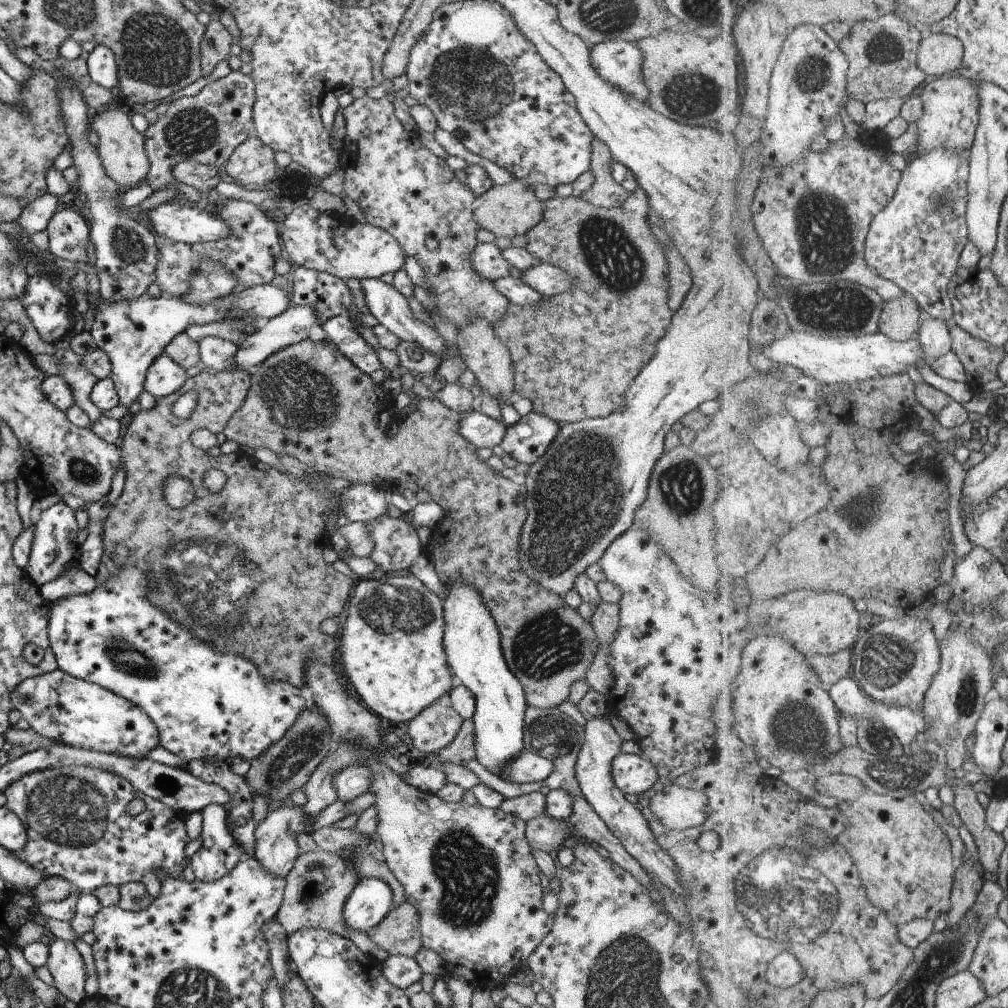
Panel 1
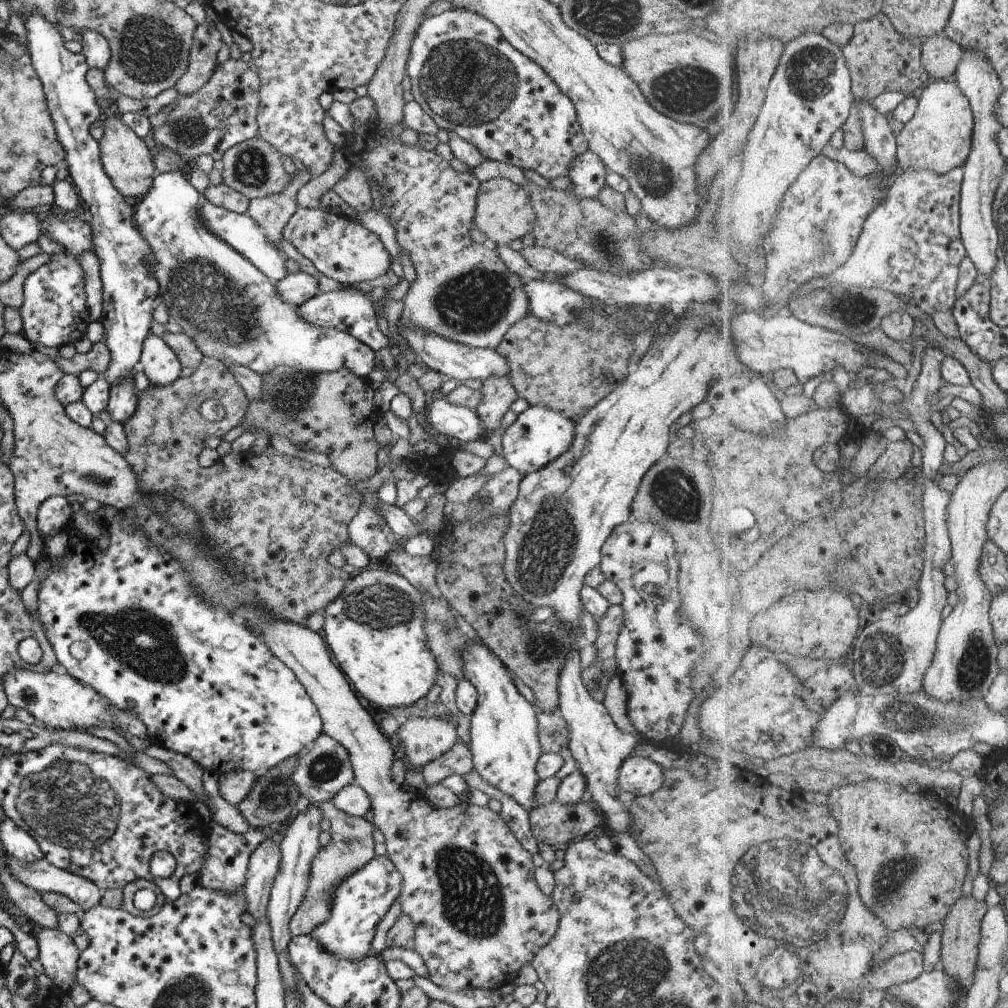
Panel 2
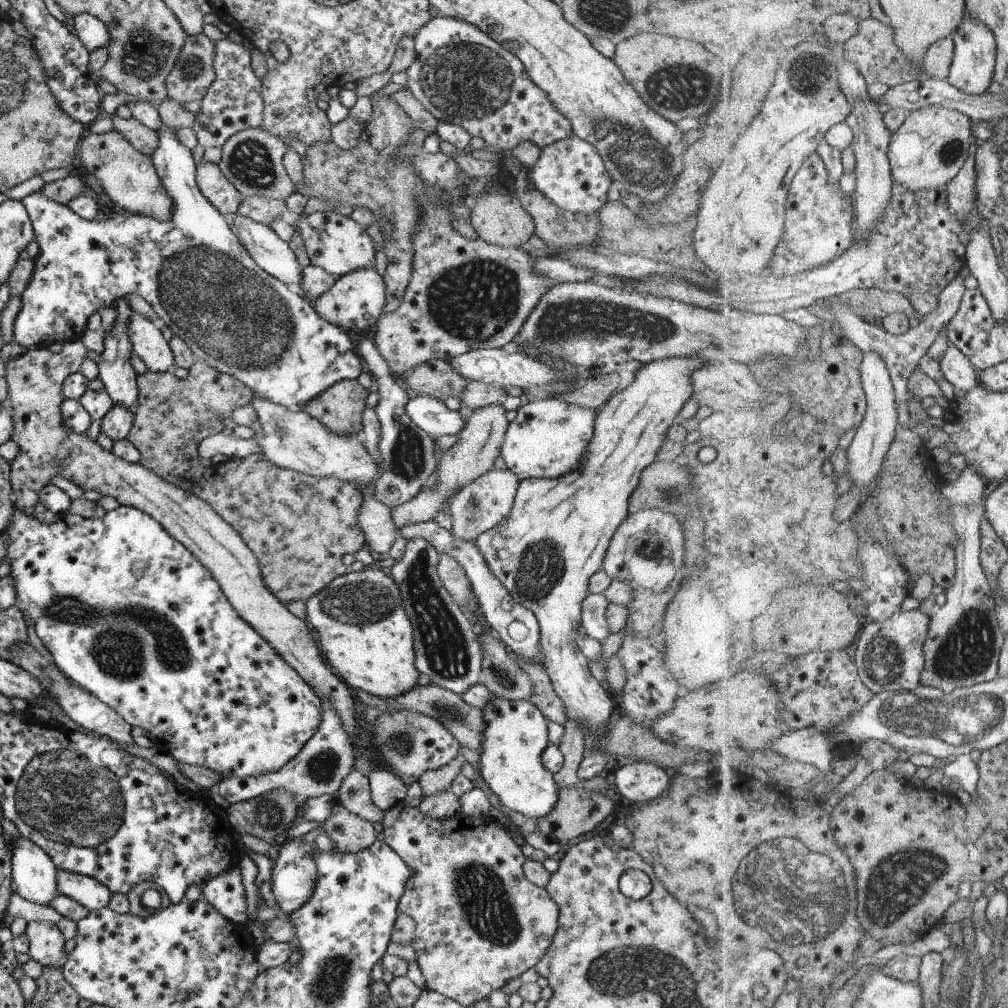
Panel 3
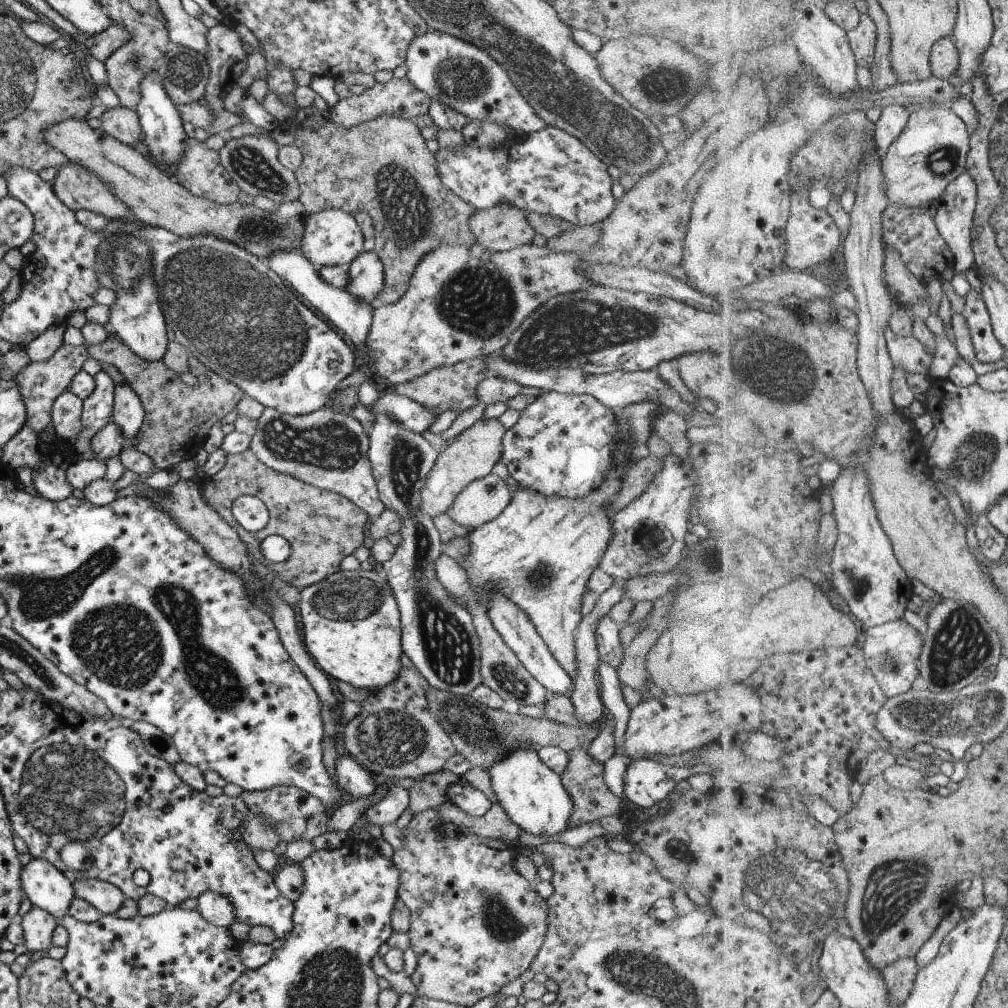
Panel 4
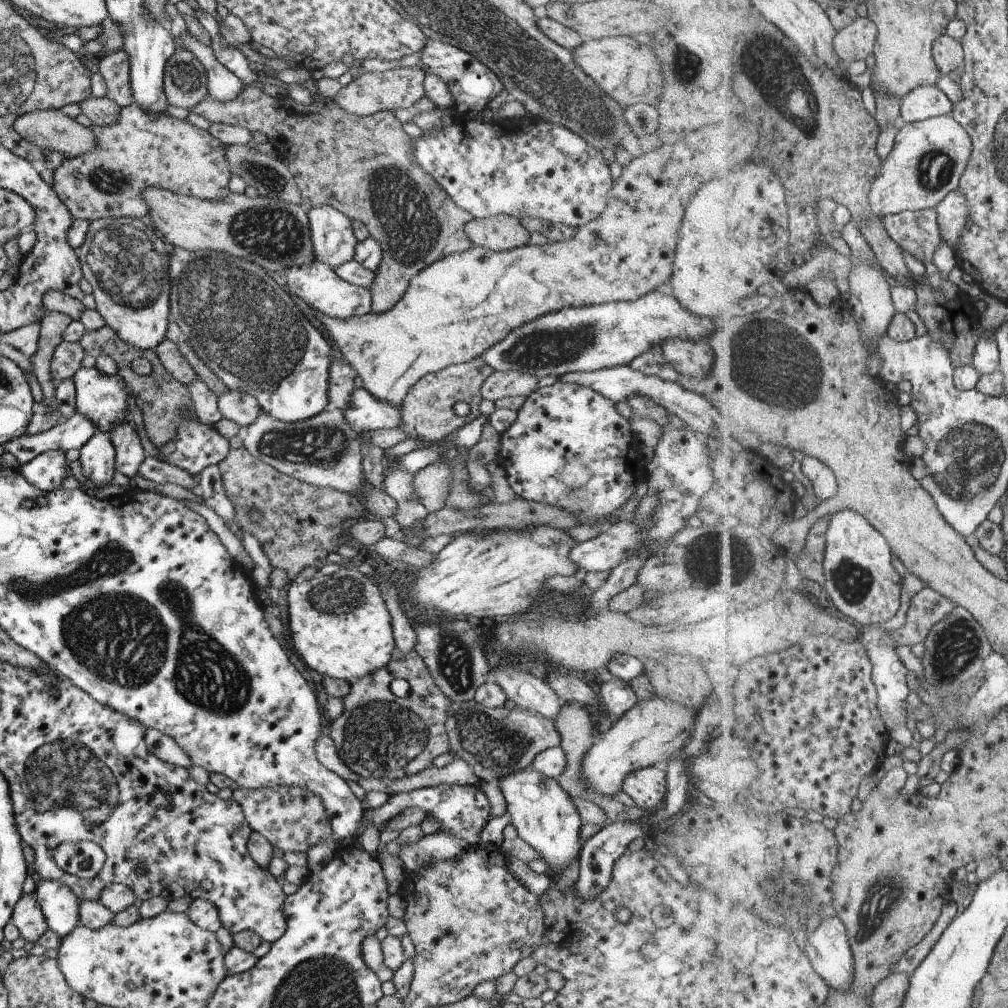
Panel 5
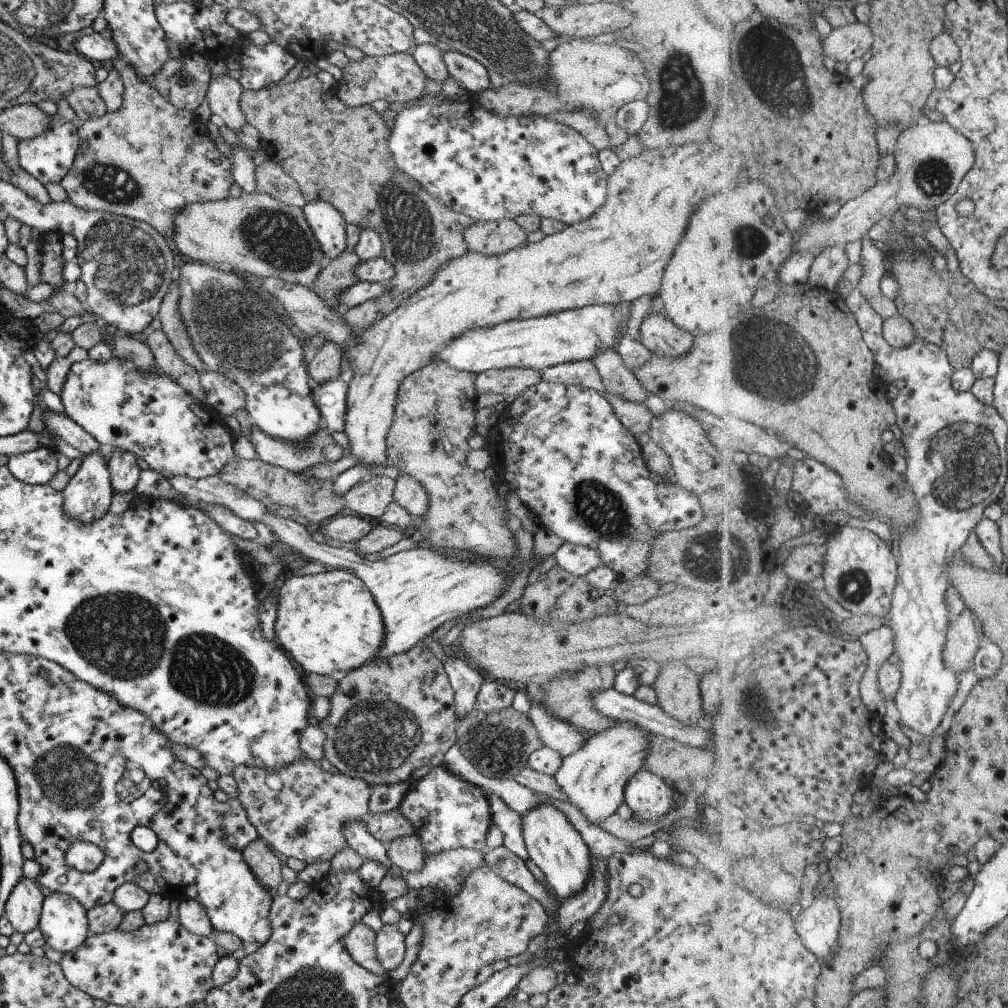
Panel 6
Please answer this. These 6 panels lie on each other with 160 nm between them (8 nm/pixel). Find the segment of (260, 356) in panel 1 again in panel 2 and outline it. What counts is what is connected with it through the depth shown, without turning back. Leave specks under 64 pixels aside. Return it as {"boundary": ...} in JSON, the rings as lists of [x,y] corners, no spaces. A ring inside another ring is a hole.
{"boundary":[[[353,285],[345,286],[344,290],[315,294],[297,308],[297,314],[310,325],[321,328],[336,328],[343,332],[348,332],[353,338],[360,340],[369,346],[372,351],[390,348],[389,340],[377,329],[375,322],[375,312],[370,300],[369,293],[365,294],[355,289]]]}

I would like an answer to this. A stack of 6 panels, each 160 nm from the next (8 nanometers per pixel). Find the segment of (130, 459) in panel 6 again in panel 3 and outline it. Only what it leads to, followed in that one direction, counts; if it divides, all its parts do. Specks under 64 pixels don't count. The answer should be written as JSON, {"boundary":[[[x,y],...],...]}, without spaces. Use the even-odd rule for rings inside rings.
{"boundary":[[[123,297],[116,298],[111,306],[115,308],[115,319],[113,326],[107,333],[101,333],[103,350],[96,362],[98,368],[98,379],[103,383],[106,393],[115,405],[119,405],[133,411],[137,396],[136,373],[129,365],[129,356],[132,355],[132,344],[128,339],[128,322],[132,314],[131,307]]]}

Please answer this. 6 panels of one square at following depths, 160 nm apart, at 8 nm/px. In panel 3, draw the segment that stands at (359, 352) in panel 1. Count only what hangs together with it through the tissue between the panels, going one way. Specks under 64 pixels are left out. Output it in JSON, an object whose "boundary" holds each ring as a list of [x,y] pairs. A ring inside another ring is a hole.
{"boundary":[[[161,125],[160,130],[156,132],[158,143],[151,159],[153,168],[155,169],[157,178],[160,180],[165,194],[170,198],[170,213],[164,221],[158,221],[153,217],[144,214],[129,214],[127,218],[121,219],[119,216],[114,219],[108,217],[106,220],[87,220],[79,218],[67,205],[60,205],[47,197],[44,197],[39,191],[35,191],[20,201],[25,207],[25,212],[32,224],[33,238],[38,246],[37,256],[34,258],[34,269],[32,270],[30,279],[28,280],[25,290],[20,294],[21,306],[12,326],[13,341],[19,346],[47,348],[53,342],[70,343],[80,340],[84,328],[86,327],[87,318],[91,316],[98,308],[109,307],[112,302],[119,297],[125,297],[125,294],[133,292],[137,296],[141,296],[145,302],[153,309],[157,318],[164,323],[164,326],[171,330],[172,334],[178,336],[189,347],[189,352],[192,353],[193,362],[204,361],[209,365],[209,368],[214,368],[217,372],[227,373],[229,376],[235,377],[241,381],[247,388],[250,388],[253,395],[257,393],[271,402],[283,405],[292,411],[299,411],[303,405],[308,403],[314,396],[323,392],[330,384],[343,379],[356,379],[361,373],[361,364],[359,363],[360,356],[353,348],[353,342],[349,339],[347,332],[341,327],[329,324],[322,318],[319,318],[309,301],[305,297],[298,296],[290,292],[286,284],[275,280],[269,276],[264,270],[261,270],[253,262],[250,254],[243,248],[243,245],[238,241],[236,234],[227,226],[227,222],[223,220],[222,214],[215,210],[214,206],[209,204],[209,201],[201,194],[197,188],[195,175],[196,168],[193,165],[191,153],[187,148],[181,145],[174,136],[175,131]]]}

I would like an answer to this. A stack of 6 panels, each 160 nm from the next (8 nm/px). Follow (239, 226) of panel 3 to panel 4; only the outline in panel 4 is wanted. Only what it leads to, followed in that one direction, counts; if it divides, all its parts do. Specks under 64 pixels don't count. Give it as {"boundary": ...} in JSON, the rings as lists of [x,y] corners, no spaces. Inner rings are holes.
{"boundary":[[[297,248],[290,251],[281,249],[271,252],[266,260],[266,265],[292,286],[292,290],[297,292],[297,296],[301,296],[305,300],[305,304],[313,306],[317,314],[321,314],[321,318],[325,318],[331,326],[335,326],[337,330],[341,330],[343,336],[347,336],[347,340],[355,346],[355,353],[364,354],[365,339],[371,324],[372,309],[371,305],[366,305],[357,301],[344,288],[338,289],[329,286],[325,281],[318,277],[317,268],[312,265]],[[376,414],[374,415],[374,423],[372,424],[372,429],[368,433],[368,451],[367,458],[370,462],[370,467],[372,468],[372,475],[376,482],[376,487],[378,490],[378,497],[383,504],[384,508],[392,510],[400,515],[402,519],[402,527],[397,533],[400,536],[399,544],[392,549],[391,557],[382,564],[381,574],[386,579],[389,588],[391,589],[392,595],[394,596],[394,601],[396,602],[396,607],[399,611],[400,620],[400,647],[402,648],[403,654],[409,658],[413,666],[416,668],[418,673],[428,682],[428,686],[434,689],[439,689],[442,691],[450,692],[454,695],[469,695],[470,692],[476,687],[482,684],[480,677],[480,656],[478,653],[478,638],[476,632],[474,631],[471,617],[469,613],[463,608],[463,606],[458,605],[449,597],[449,593],[445,590],[444,586],[438,581],[434,571],[434,562],[441,556],[441,544],[437,529],[434,527],[431,517],[423,515],[418,509],[418,502],[420,501],[420,490],[422,489],[426,474],[431,470],[434,460],[439,454],[438,449],[427,443],[419,433],[414,433],[405,429],[402,429],[395,419],[392,419],[389,415]]]}

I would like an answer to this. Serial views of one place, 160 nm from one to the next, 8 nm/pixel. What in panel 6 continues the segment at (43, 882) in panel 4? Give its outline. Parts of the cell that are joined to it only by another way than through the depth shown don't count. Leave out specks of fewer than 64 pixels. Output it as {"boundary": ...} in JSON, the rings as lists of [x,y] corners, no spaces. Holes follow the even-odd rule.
{"boundary":[[[59,892],[44,894],[37,930],[55,951],[75,951],[89,936],[86,911],[71,896]]]}

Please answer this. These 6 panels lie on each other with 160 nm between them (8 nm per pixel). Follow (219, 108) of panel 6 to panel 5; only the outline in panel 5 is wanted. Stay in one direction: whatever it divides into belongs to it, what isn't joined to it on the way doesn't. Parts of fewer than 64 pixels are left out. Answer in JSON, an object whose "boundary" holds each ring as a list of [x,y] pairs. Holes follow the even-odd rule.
{"boundary":[[[185,32],[179,36],[179,46],[191,52],[206,72],[206,88],[210,99],[215,102],[231,102],[245,88],[239,78],[225,66],[219,64],[212,54],[211,48],[197,42],[191,34]]]}

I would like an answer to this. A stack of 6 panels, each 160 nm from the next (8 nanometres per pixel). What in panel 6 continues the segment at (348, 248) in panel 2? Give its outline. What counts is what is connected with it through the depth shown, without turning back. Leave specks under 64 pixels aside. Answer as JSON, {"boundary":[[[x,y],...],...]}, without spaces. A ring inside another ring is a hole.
{"boundary":[[[321,200],[310,201],[301,212],[324,258],[333,260],[347,249],[345,220],[331,204]]]}

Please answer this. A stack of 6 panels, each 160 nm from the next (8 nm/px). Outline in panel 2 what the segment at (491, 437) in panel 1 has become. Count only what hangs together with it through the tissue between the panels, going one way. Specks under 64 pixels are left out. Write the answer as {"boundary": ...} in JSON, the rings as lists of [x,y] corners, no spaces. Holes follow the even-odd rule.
{"boundary":[[[443,398],[431,400],[429,404],[425,405],[425,415],[429,426],[440,435],[447,438],[456,438],[459,444],[464,442],[471,442],[471,440],[484,440],[480,435],[484,432],[484,424],[480,421],[475,410],[464,406],[457,406],[448,403]]]}

